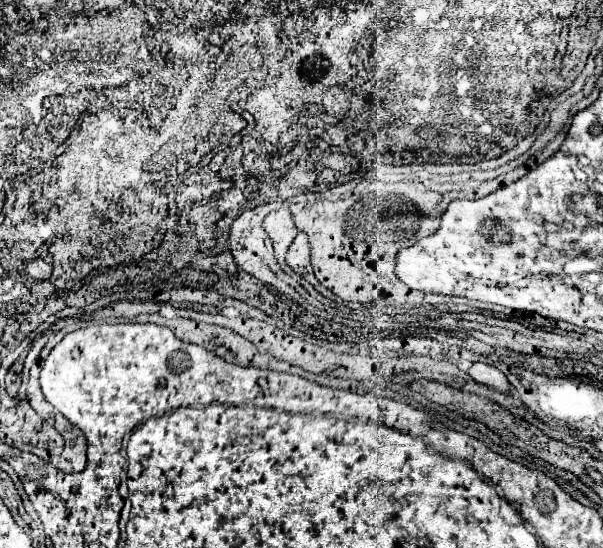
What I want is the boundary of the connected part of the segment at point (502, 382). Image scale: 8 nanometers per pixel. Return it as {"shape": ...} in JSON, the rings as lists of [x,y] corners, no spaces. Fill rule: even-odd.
{"shape":[[[474,362],[472,368],[468,370],[468,374],[476,382],[480,382],[480,384],[486,384],[486,386],[498,390],[498,392],[508,392],[508,380],[506,380],[506,376],[498,368],[494,368],[494,366],[488,366],[484,362]]]}

